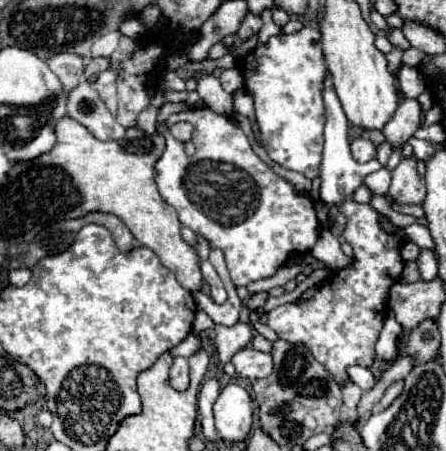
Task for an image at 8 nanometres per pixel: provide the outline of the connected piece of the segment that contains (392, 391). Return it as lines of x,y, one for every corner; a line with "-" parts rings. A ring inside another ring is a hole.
397,380
397,382
393,382
387,390
385,390
385,394
383,394
383,398
381,398
381,402
379,402
379,408
387,408
399,394
401,394
401,390
403,390
403,382
401,380

